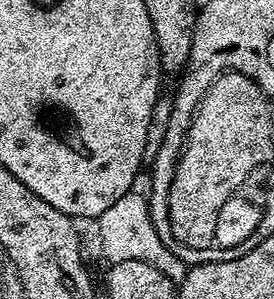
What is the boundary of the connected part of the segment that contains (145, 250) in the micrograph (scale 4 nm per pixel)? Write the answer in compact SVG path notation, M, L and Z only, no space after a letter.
M133 190L122 194L110 210L106 210L98 217L100 224L100 248L108 259L109 265L123 260L141 260L158 270L162 270L174 282L184 279L186 264L179 260L177 253L162 246L162 238L158 238L158 230L154 230L154 222L150 222L148 197L143 191Z

